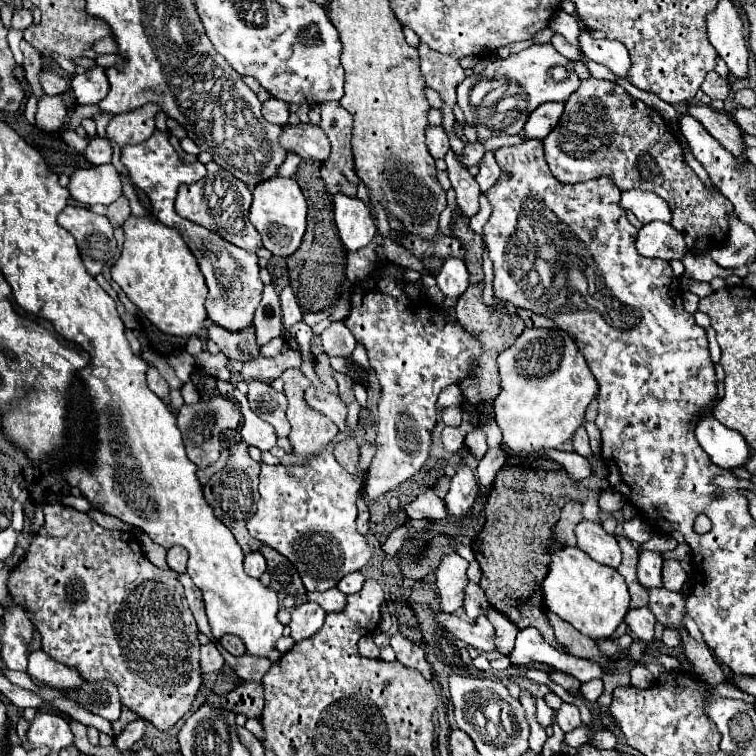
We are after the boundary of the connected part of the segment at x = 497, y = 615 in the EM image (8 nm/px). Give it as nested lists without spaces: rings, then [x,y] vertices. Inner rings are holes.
[[[489,610],[487,614],[487,620],[493,624],[493,628],[495,628],[495,640],[497,640],[497,650],[501,652],[501,654],[511,654],[513,652],[513,648],[515,648],[515,636],[517,636],[517,626],[505,616],[505,614],[501,614],[501,612],[497,612],[497,610]]]

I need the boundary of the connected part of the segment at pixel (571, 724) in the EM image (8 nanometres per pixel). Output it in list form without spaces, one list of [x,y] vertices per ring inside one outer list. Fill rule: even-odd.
[[[563,702],[557,710],[557,724],[563,732],[571,732],[579,726],[579,708],[575,704]]]

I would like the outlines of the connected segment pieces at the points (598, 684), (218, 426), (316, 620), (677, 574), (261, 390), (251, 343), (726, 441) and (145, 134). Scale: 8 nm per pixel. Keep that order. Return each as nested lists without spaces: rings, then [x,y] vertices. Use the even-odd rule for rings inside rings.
[[[589,680],[589,682],[581,684],[581,694],[583,694],[589,702],[595,702],[595,700],[603,694],[603,682],[601,682],[601,680]]]
[[[213,394],[207,400],[199,400],[193,406],[181,406],[177,410],[177,428],[183,434],[187,458],[197,466],[197,468],[207,468],[209,464],[219,460],[221,454],[221,432],[227,428],[233,428],[231,422],[239,422],[239,412],[231,412],[231,402],[221,394]]]
[[[305,602],[305,604],[297,606],[291,614],[291,622],[289,622],[291,638],[295,642],[299,642],[303,638],[309,638],[323,626],[323,622],[325,622],[323,608],[319,604]]]
[[[669,558],[663,562],[663,588],[671,590],[671,592],[679,592],[685,578],[687,576],[685,576],[685,572],[677,560]]]
[[[249,382],[249,402],[251,410],[265,422],[269,422],[277,436],[289,436],[291,426],[285,418],[285,396],[271,388],[267,382]]]
[[[209,326],[209,338],[229,360],[247,362],[259,354],[253,326],[249,330],[241,330],[241,334],[229,334],[227,330],[221,330],[221,326]]]
[[[713,416],[699,420],[695,436],[713,464],[725,470],[743,468],[751,456],[749,446],[745,446],[745,438],[741,438],[741,434],[737,434],[735,430],[721,426],[721,422],[717,422]]]
[[[145,104],[121,116],[113,116],[107,124],[107,136],[119,146],[139,144],[155,132],[155,114],[159,106]]]

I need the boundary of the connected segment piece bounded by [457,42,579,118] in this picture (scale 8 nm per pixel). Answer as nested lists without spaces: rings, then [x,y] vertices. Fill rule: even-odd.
[[[549,42],[547,44],[533,44],[533,46],[529,46],[529,48],[525,48],[525,50],[517,52],[517,54],[511,54],[505,60],[501,60],[501,58],[493,60],[481,74],[477,74],[477,76],[473,74],[473,76],[465,78],[459,84],[459,88],[457,88],[457,104],[463,110],[465,118],[473,118],[473,106],[469,106],[469,90],[481,78],[509,78],[511,82],[517,82],[523,88],[523,92],[527,94],[527,112],[533,112],[537,106],[541,106],[545,102],[567,102],[567,98],[579,88],[579,78],[573,72],[573,64],[567,58],[563,58],[561,54],[557,54],[557,50],[553,50],[553,44],[549,44]],[[559,64],[569,70],[569,78],[563,80],[563,82],[557,82],[551,76],[551,68],[559,66]]]

